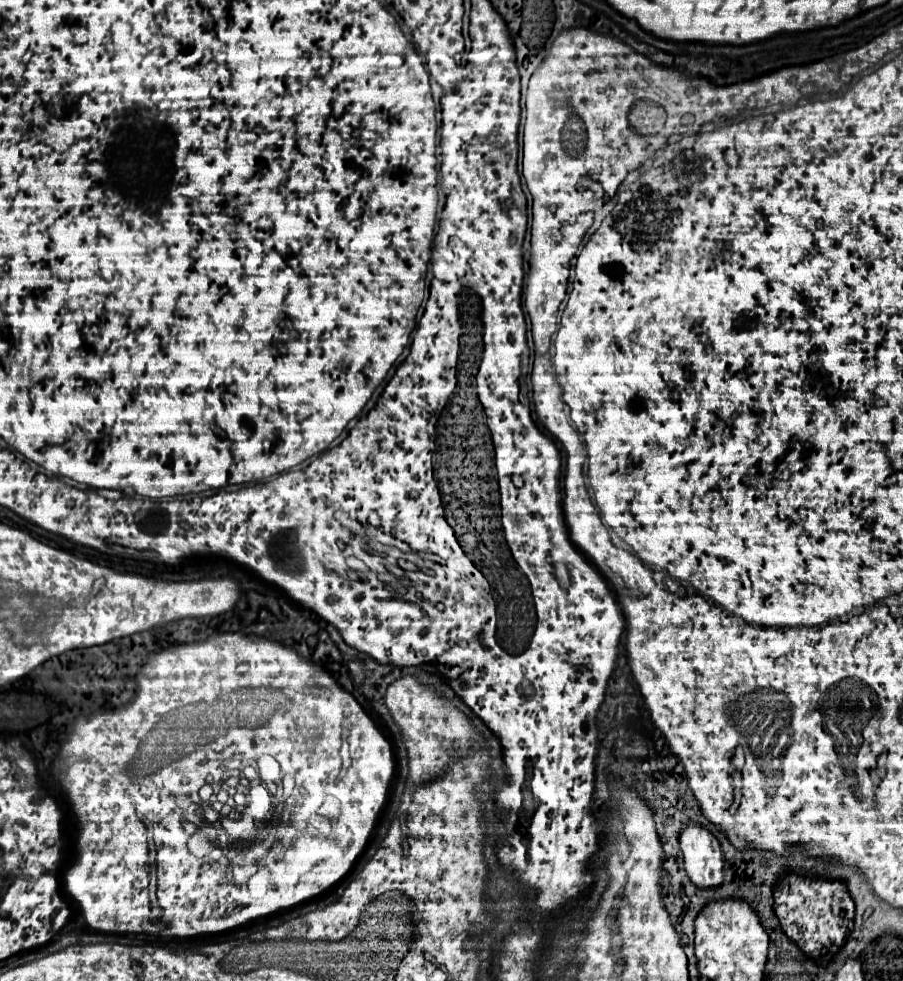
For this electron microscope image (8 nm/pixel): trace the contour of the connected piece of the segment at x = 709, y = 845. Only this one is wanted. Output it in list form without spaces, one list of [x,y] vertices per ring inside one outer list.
[[[687,825],[679,833],[685,871],[697,887],[723,883],[723,853],[717,837],[701,825]]]

